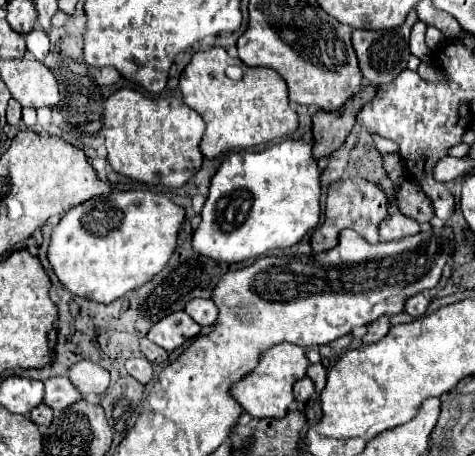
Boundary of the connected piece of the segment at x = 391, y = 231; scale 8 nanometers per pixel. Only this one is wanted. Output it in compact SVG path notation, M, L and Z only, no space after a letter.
M392 212L388 220L380 224L380 238L386 240L400 240L406 236L414 236L420 230L420 224L414 218L408 218L400 212Z

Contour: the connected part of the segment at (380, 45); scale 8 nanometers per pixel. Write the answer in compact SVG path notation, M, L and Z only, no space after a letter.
M412 10L412 12L408 12L406 22L396 30L376 30L376 32L372 32L372 30L354 30L352 44L354 44L356 56L358 56L358 62L360 62L360 70L362 70L362 76L366 78L366 82L370 82L372 86L386 84L386 82L394 80L394 76L398 76L406 68L408 58L410 58L410 48L408 48L410 28L416 20L418 20L418 16Z

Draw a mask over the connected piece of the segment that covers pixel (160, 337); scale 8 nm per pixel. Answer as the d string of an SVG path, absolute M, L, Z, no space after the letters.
M174 312L150 328L148 340L162 346L166 352L172 352L198 334L200 326L186 312Z

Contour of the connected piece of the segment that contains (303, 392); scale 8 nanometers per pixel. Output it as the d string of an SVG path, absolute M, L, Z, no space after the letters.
M304 376L294 384L294 398L298 404L306 404L312 396L314 396L314 382L308 376Z

